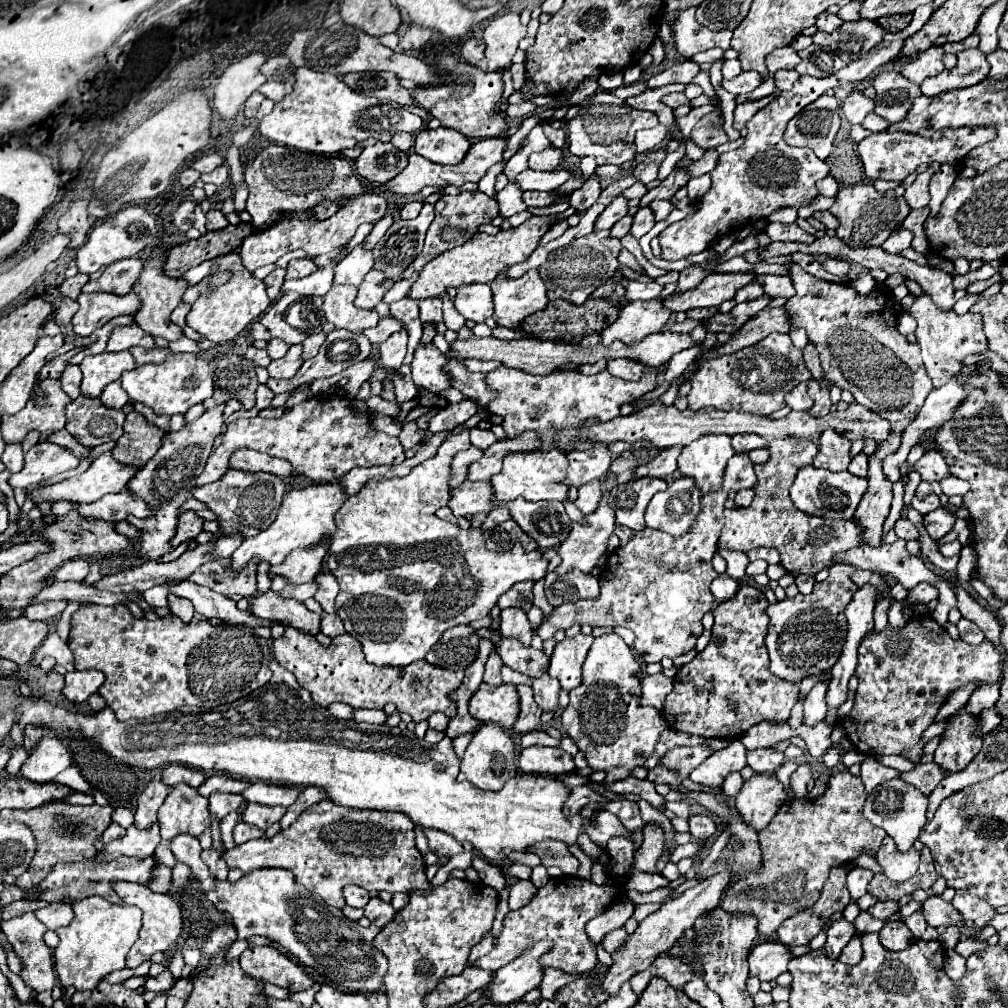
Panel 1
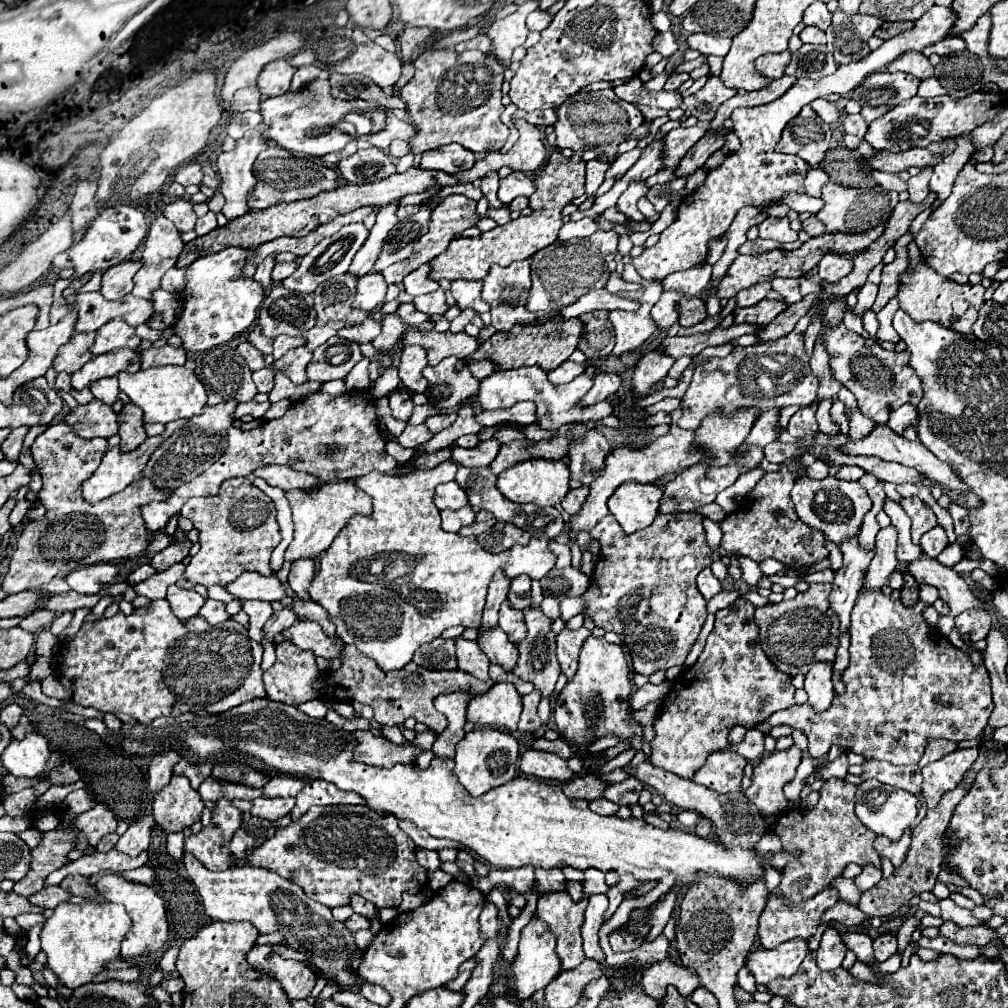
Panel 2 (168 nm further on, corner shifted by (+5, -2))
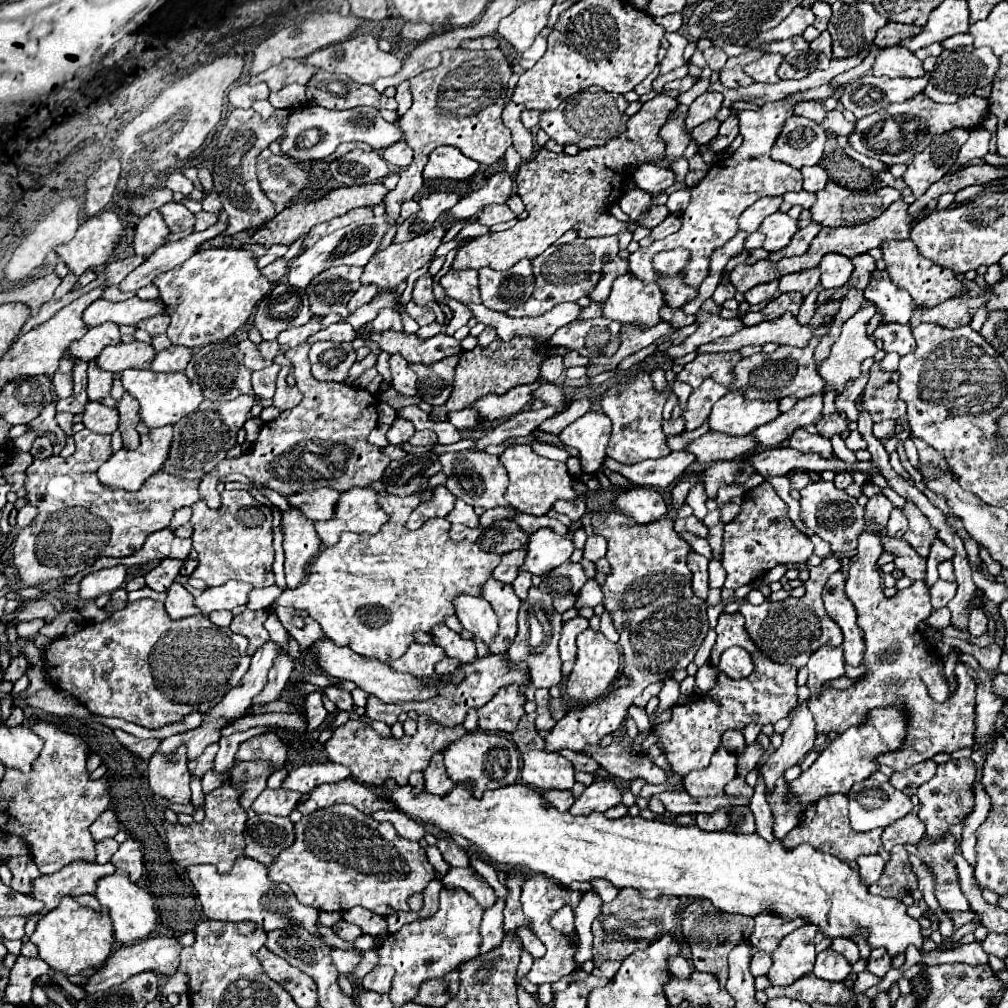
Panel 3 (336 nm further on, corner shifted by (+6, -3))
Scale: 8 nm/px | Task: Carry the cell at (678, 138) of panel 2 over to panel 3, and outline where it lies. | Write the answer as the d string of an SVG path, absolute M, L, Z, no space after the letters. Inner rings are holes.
M707 120L707 122L699 124L697 128L693 128L693 130L691 130L691 138L693 138L693 142L695 142L697 146L707 144L707 142L717 134L719 124L721 124L719 120Z

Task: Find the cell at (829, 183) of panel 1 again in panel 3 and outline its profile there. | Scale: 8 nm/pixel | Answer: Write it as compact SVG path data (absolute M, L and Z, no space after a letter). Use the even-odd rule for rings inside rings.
M805 166L801 174L803 174L803 190L807 192L817 192L827 184L827 172L821 166L809 166L809 168Z

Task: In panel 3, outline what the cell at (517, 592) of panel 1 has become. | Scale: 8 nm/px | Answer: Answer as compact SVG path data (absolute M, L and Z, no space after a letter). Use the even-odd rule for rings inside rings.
M519 572L519 576L513 582L513 590L521 600L527 600L527 590L531 588L531 574L529 572Z

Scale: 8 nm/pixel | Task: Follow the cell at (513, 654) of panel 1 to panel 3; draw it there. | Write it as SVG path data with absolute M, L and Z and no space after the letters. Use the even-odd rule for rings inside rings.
M459 596L455 598L455 610L463 628L469 630L475 638L483 640L487 646L495 640L497 616L491 604L487 604L487 600L473 596Z

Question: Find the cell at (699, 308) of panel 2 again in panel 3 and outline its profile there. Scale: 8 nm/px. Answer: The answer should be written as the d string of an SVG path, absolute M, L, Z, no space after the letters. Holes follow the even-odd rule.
M663 306L661 308L661 320L671 322L673 328L683 328L695 322L693 314L685 314L681 308L671 308L671 306Z

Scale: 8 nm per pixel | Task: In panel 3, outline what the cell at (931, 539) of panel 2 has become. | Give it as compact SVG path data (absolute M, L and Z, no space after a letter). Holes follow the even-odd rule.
M935 538L933 544L931 544L931 552L927 556L927 578L925 578L927 588L931 588L939 580L939 574L937 574L939 562L951 560L951 556L953 556L951 548L947 548L947 544L943 544L943 540L937 540Z

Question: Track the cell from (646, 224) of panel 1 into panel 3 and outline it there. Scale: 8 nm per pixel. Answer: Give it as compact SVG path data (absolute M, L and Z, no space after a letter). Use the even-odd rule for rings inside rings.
M680 156L675 162L673 162L672 170L675 174L675 182L684 182L687 171L689 170L688 161L684 156Z

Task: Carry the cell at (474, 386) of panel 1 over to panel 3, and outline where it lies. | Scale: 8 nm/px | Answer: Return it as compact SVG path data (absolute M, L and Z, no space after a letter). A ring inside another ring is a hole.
M447 356L431 366L411 364L413 372L419 378L417 396L431 406L445 404L453 390L453 372L455 372L457 360L459 360L459 356Z

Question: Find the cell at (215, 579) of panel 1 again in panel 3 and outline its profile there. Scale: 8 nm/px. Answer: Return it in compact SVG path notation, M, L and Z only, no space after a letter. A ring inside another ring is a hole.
M223 490L221 492L221 506L217 510L209 508L205 502L197 502L191 506L193 516L193 550L199 554L199 566L193 570L191 578L201 578L207 586L219 586L227 580L243 580L253 584L255 588L265 588L275 584L273 574L273 510L261 502L257 502L247 490Z

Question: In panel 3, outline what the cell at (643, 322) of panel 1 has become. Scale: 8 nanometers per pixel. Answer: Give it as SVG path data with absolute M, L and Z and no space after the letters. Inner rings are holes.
M619 276L603 306L603 316L623 326L651 328L659 324L663 292L657 284L643 284L631 276Z

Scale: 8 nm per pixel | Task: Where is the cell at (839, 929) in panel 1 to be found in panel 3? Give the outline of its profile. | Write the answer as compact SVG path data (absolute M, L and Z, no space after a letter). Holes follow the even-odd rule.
M827 948L817 954L817 962L815 962L813 972L815 972L815 976L819 976L823 980L839 982L839 980L847 978L847 974L851 972L851 964L845 960L843 954L835 952L833 948Z

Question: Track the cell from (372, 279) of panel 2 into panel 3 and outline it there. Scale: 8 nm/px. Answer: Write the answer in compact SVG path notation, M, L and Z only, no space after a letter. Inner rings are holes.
M363 284L353 296L351 296L351 300L349 300L349 310L351 312L355 312L357 308L361 308L363 304L367 304L367 302L371 302L375 296L379 294L379 288L375 286L375 284Z

